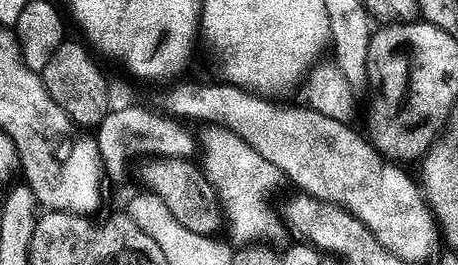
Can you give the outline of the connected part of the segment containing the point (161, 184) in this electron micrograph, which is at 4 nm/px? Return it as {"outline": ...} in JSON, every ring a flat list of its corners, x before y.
{"outline":[[164,155,146,157,141,161,143,163,138,167,138,179,143,183,142,187,164,201,173,217,176,217,185,229,210,236,218,233,218,226,223,226,224,223,222,207,218,204,216,189,212,189,208,177,197,162,189,158]]}

